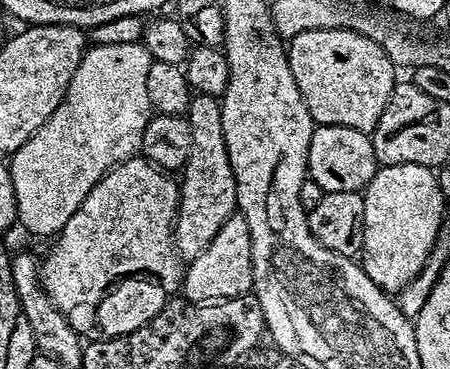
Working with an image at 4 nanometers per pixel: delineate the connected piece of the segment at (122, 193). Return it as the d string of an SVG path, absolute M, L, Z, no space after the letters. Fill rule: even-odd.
M138 155L122 162L88 191L84 203L57 234L50 254L41 258L40 280L48 299L83 338L99 332L102 300L113 281L149 279L168 287L172 295L179 292L184 265L174 248L172 230L180 185L170 177L169 172Z

